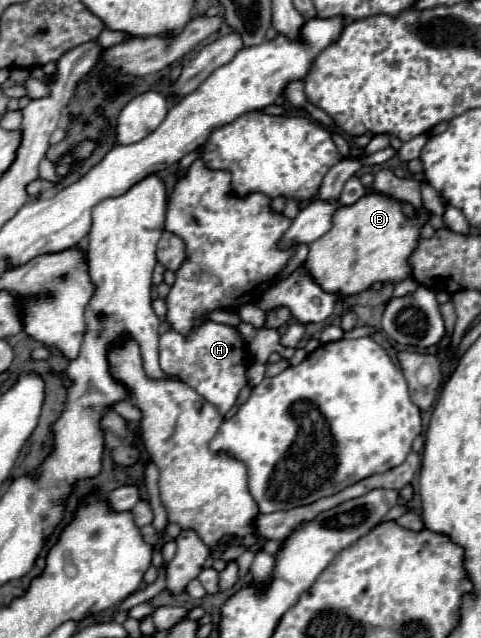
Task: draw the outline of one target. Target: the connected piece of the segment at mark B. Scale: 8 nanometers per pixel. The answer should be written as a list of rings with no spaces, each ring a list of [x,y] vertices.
[[[369,192],[363,198],[359,198],[355,204],[337,208],[337,212],[333,216],[331,230],[309,246],[307,268],[311,270],[313,278],[319,282],[319,286],[323,290],[327,290],[327,292],[343,292],[343,294],[349,294],[349,296],[367,290],[377,280],[399,284],[399,282],[413,276],[409,256],[419,246],[421,226],[427,220],[429,220],[429,212],[425,208],[423,210],[417,208],[413,216],[407,216],[403,212],[403,202],[401,200],[385,196],[381,192]]]

